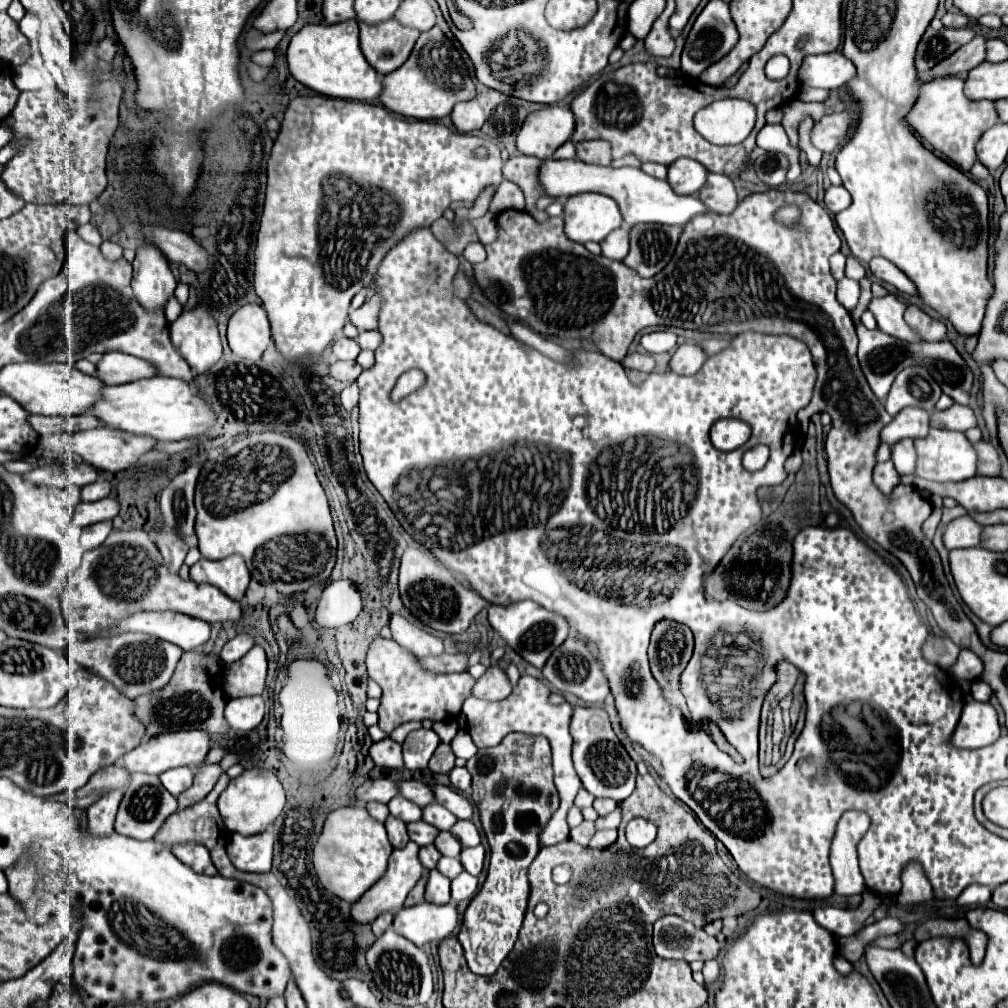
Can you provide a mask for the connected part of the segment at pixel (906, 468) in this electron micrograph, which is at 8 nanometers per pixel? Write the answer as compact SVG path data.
M906 439L892 447L892 461L900 475L914 475L916 473L916 449L914 441Z

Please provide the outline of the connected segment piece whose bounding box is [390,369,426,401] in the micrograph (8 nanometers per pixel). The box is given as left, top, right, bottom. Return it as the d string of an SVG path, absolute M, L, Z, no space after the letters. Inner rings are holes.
M410 369L410 371L406 371L400 379L398 379L398 383L396 383L396 387L392 389L392 401L400 401L400 399L404 399L406 395L410 395L410 393L414 393L416 389L420 389L422 385L424 385L424 373L420 373L418 369Z

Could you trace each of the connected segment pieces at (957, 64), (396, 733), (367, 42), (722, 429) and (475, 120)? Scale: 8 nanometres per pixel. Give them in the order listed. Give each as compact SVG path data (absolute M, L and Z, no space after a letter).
M982 35L974 37L968 45L964 45L964 49L958 49L952 57L948 57L948 61L942 61L940 65L930 69L928 73L920 73L920 79L928 81L928 79L934 79L936 75L944 77L944 75L968 73L970 69L974 69L986 61L986 41L988 39Z
M402 723L400 727L396 727L396 729L390 733L390 737L392 737L394 741L402 743L410 731L414 731L414 729L420 729L420 727L422 727L420 723Z
M394 17L388 21L382 21L378 25L368 25L364 21L358 21L358 25L360 25L360 49L366 57L366 61L382 75L388 75L388 73L396 71L398 67L402 67L420 37L420 33L416 29L402 27Z
M736 417L718 419L712 425L712 431L710 431L712 443L720 451L734 451L734 449L738 449L740 445L744 445L750 439L750 435L752 435L750 425L746 421L742 421L742 419L736 419Z
M476 99L472 101L464 101L458 103L452 111L452 123L456 125L458 131L462 133L470 133L470 131L478 131L484 123L486 123L486 115L484 109L480 107L480 103Z

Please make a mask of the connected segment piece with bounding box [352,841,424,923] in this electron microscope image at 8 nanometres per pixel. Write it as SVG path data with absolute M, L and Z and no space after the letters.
M408 841L408 845L400 847L400 849L394 849L392 855L390 855L390 861L388 861L388 869L384 873L384 877L372 885L354 905L352 905L352 919L358 921L358 923L372 923L380 913L384 911L396 911L404 905L404 899L406 895L410 893L410 889L416 885L416 881L422 877L424 873L424 867L418 859L418 851L420 847L414 843L414 841Z

